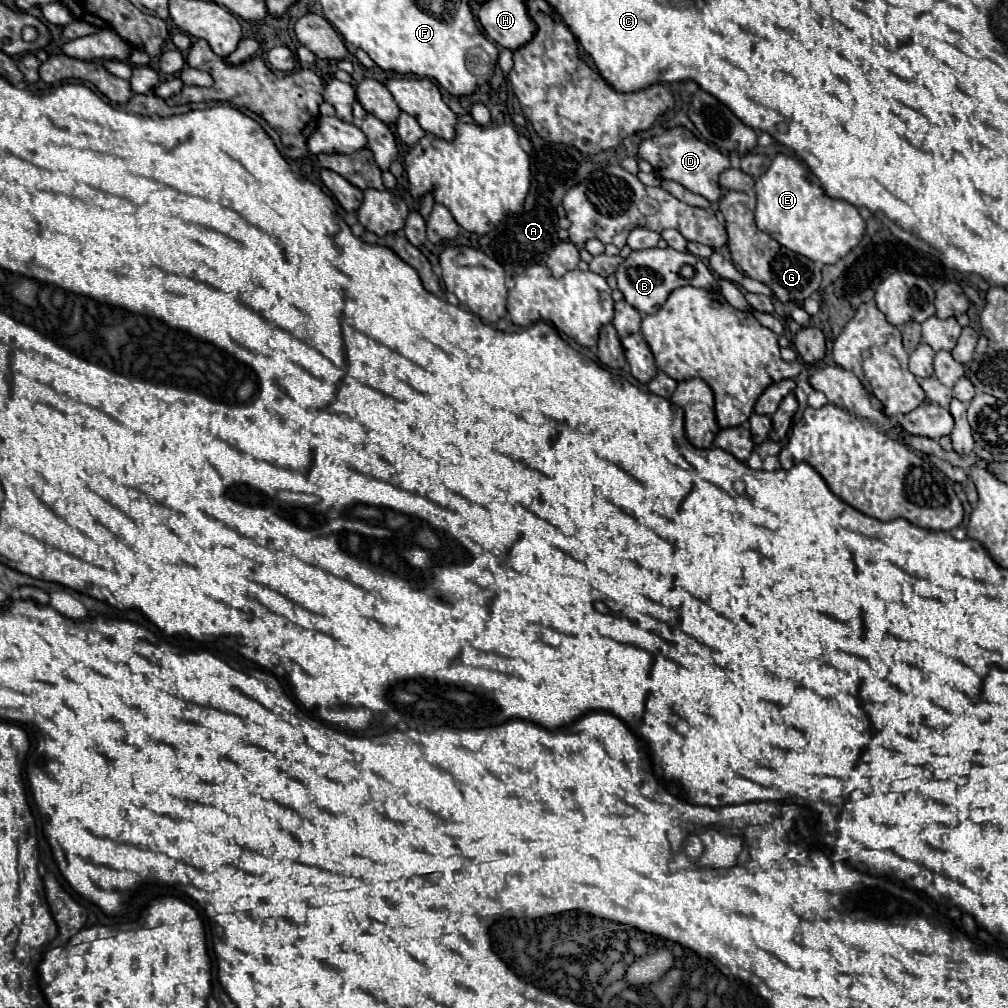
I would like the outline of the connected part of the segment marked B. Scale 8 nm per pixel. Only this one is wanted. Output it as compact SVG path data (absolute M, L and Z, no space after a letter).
M650 248L632 252L616 270L618 290L624 294L624 300L640 310L640 314L654 314L668 298L668 294L680 286L694 286L712 290L716 280L710 268L690 252L678 252L674 248Z

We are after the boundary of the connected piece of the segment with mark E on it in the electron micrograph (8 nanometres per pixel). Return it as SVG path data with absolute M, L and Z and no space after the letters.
M778 154L770 168L756 180L756 226L768 232L784 248L820 264L836 264L864 236L866 222L856 206L828 198L822 188L802 176L802 164Z

